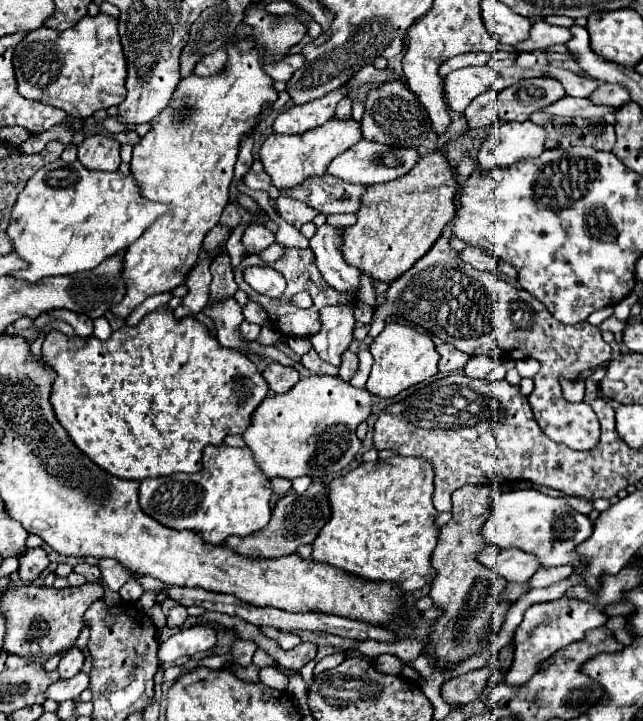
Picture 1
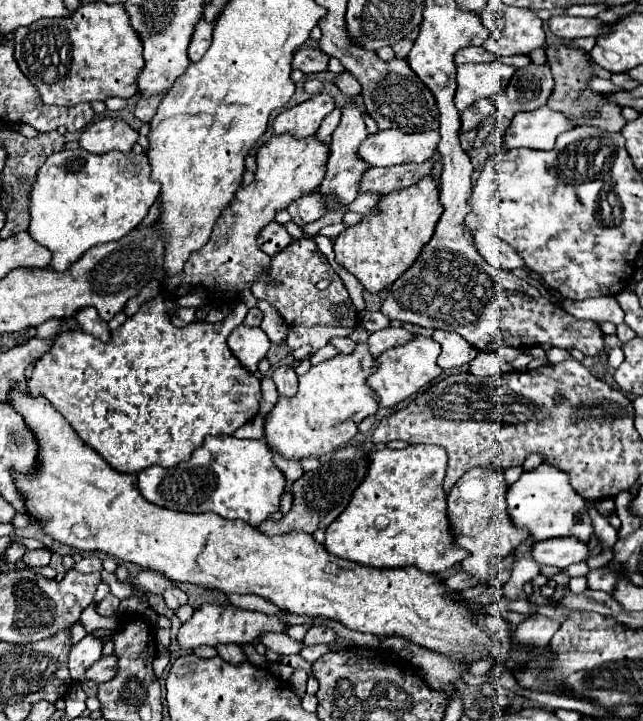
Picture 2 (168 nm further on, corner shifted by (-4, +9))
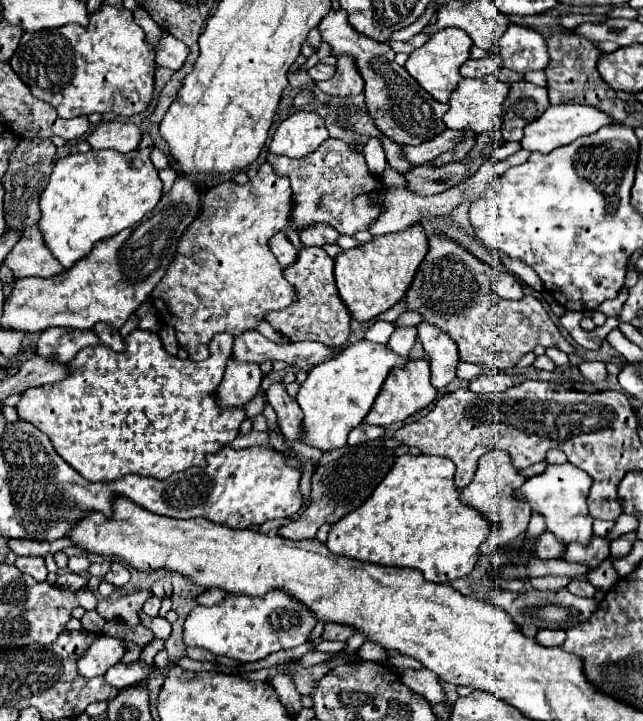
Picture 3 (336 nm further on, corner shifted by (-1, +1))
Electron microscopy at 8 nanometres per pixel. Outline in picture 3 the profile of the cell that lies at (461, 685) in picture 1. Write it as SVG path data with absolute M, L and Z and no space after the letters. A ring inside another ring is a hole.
M540 629L538 635L536 635L536 641L544 647L558 647L558 645L564 643L564 639L566 639L566 633L562 629L556 629L556 631Z

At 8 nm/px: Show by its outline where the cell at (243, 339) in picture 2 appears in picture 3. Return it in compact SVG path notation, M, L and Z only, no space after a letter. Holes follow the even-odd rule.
M234 357L228 359L224 379L218 387L218 403L244 407L260 389L262 371L260 363L244 363Z

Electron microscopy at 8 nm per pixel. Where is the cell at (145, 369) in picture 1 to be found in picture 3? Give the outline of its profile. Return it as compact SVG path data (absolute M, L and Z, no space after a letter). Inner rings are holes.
M134 329L124 341L126 351L116 353L106 345L82 349L66 363L68 377L64 377L64 381L28 389L28 393L22 393L16 409L20 419L30 421L46 433L56 453L88 481L116 481L130 473L166 479L192 465L206 465L204 455L218 453L234 441L240 423L246 419L242 407L222 409L216 401L216 389L222 381L226 359L232 355L232 341L230 333L218 333L210 341L210 357L192 361L170 355L158 333Z

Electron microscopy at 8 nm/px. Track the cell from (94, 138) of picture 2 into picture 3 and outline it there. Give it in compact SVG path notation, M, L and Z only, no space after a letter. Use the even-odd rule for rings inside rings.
M108 121L100 123L90 135L88 143L92 149L114 149L120 153L130 153L138 147L142 139L142 131L132 123L120 123L120 121Z

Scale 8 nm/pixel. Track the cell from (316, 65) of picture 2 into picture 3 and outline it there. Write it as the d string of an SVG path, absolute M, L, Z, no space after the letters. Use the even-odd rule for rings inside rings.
M316 63L312 69L308 69L308 75L312 81L324 81L324 79L332 77L332 73L334 73L334 67L324 65L324 63Z

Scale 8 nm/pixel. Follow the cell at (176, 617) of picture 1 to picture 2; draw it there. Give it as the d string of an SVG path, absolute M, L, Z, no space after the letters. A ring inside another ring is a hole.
M169 587L163 591L163 599L167 603L169 609L177 609L179 605L185 605L187 603L187 595L179 589L179 587Z

